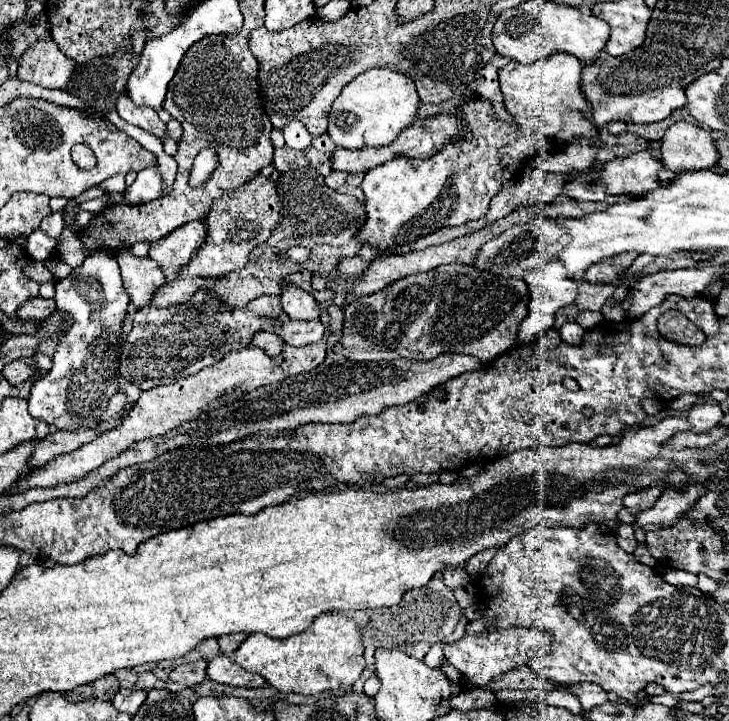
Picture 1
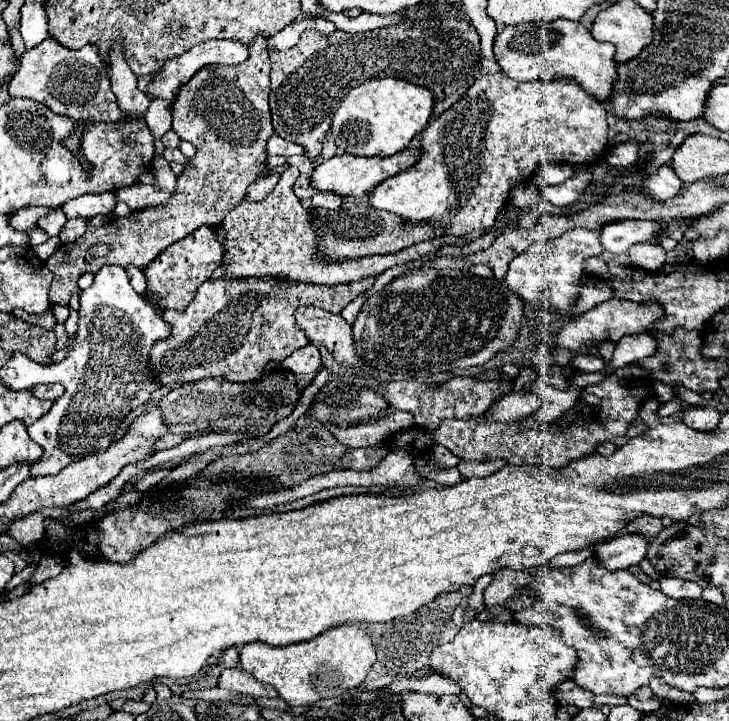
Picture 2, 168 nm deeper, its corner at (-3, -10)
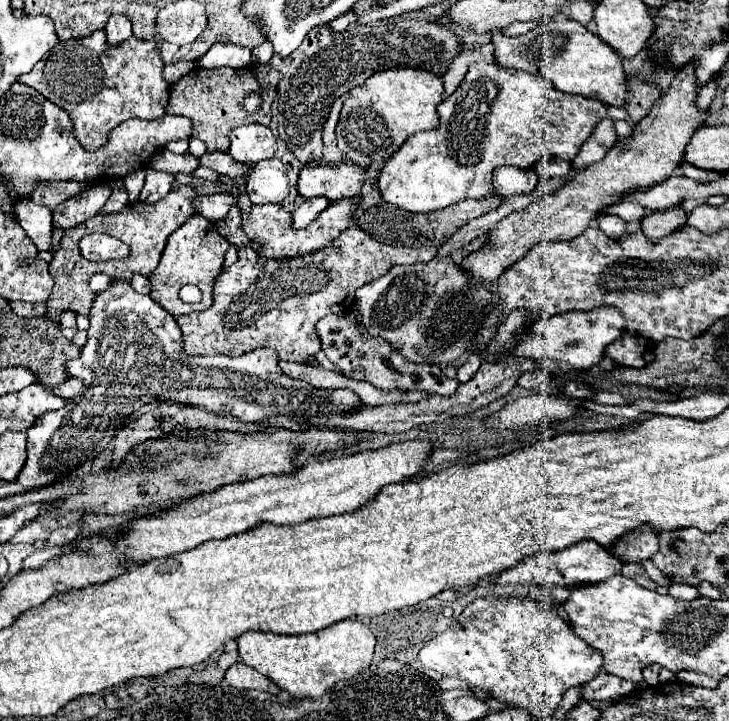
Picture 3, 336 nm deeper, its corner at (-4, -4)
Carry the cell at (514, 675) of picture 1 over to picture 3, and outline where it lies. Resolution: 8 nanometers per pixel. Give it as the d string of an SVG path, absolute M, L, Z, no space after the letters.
M601 671L597 677L587 681L585 685L581 685L581 697L587 703L591 703L591 701L613 701L615 697L629 695L635 689L637 689L637 685L633 681L625 681L621 677L613 677L609 673Z

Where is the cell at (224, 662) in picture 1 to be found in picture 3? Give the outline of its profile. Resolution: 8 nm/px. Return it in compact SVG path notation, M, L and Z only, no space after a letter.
M241 661L227 669L225 681L231 687L237 687L237 689L257 689L257 691L267 691L267 693L273 693L273 695L281 693L281 689L271 679L267 679L265 675L261 675L253 667L247 667Z

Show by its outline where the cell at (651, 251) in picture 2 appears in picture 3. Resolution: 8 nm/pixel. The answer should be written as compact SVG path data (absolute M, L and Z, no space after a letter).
M681 207L665 211L665 213L651 213L649 217L645 217L645 221L641 221L641 231L643 235L651 241L659 241L661 237L667 237L669 233L679 229L679 223L685 225L687 215L683 213Z

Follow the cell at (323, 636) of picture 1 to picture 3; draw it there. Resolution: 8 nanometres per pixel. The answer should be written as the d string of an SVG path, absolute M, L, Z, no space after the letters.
M343 619L323 631L311 635L275 635L263 631L249 631L237 639L239 657L245 665L257 669L295 699L321 697L341 679L355 677L373 659L375 635L371 629L355 619Z

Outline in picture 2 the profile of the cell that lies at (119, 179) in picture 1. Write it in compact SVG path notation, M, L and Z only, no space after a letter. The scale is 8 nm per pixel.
M112 191L108 193L96 193L96 195L80 195L68 203L64 203L62 211L68 219L92 219L94 215L108 215L116 207L116 195Z

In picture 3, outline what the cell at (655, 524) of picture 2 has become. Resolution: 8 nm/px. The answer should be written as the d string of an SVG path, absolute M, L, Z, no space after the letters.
M641 525L629 533L625 533L613 547L611 553L617 553L625 563L629 561L645 561L651 559L659 549L659 533L651 525Z

